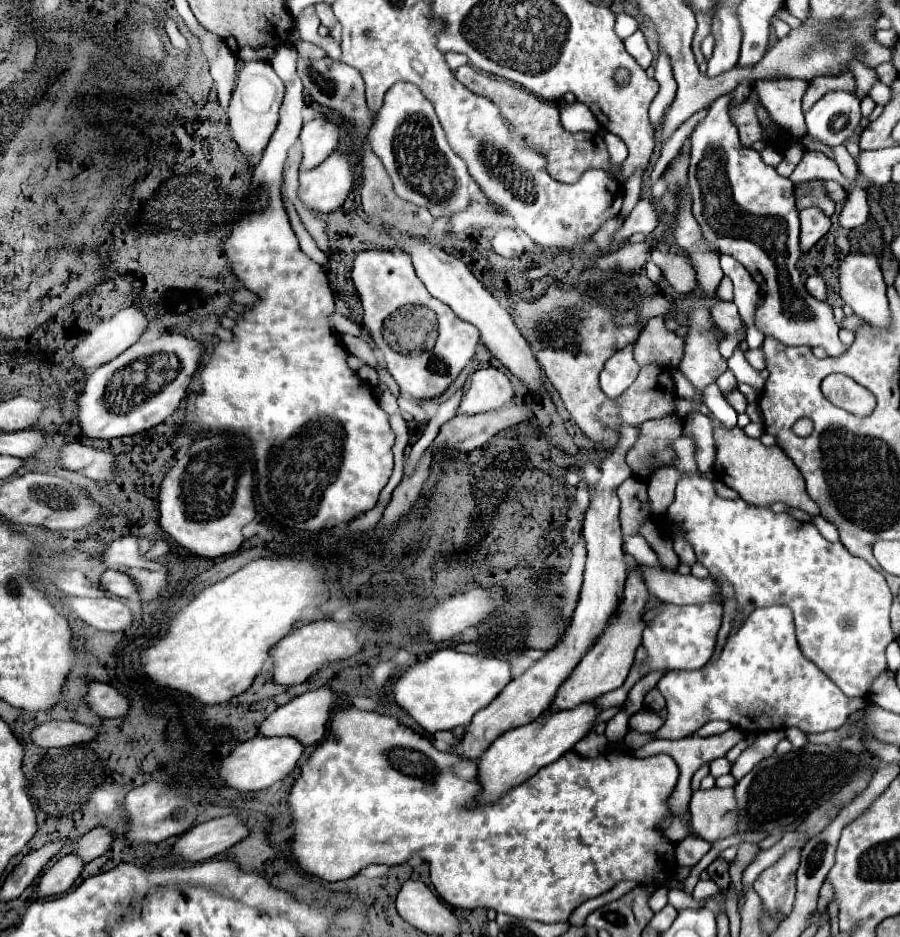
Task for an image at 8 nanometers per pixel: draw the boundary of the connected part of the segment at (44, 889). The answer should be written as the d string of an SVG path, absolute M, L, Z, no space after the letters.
M65 855L41 875L33 895L37 899L43 899L43 897L53 897L67 891L73 885L73 881L79 877L81 869L83 869L83 863L75 855Z

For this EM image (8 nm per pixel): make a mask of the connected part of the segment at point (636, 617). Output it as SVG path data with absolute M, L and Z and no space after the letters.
M629 561L629 569L627 569L627 581L625 581L625 593L623 593L623 613L619 615L617 623L607 627L607 631L599 637L599 641L593 645L593 649L581 659L581 663L573 669L573 673L561 683L561 687L557 689L549 709L543 715L551 715L557 711L565 711L565 709L575 709L581 703L591 703L595 701L599 695L609 693L617 687L621 687L627 679L627 673L633 665L635 659L635 649L641 645L639 637L643 631L643 621L641 621L641 613L643 607L647 603L647 585L643 581L643 575L637 569L635 561Z

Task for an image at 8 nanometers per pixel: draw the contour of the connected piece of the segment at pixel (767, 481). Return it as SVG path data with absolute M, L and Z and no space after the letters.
M715 419L715 441L717 441L717 459L715 459L715 477L723 481L727 487L735 489L743 501L759 507L767 507L771 503L785 503L789 507L809 511L809 515L819 515L819 507L805 491L805 481L795 463L779 449L765 447L759 439L751 439L743 433L743 429L725 429Z

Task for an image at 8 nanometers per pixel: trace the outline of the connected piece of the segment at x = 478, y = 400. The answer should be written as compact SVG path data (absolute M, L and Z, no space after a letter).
M495 367L479 369L471 375L469 389L465 391L459 413L463 415L479 415L487 411L495 411L513 399L513 385L505 373Z

